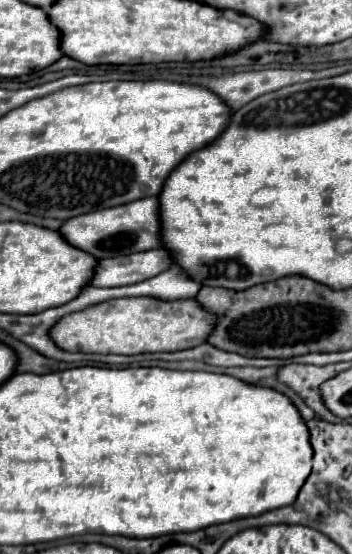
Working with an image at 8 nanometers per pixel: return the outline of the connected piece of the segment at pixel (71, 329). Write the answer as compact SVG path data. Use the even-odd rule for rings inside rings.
M116 298L96 306L62 316L50 330L52 342L66 352L92 354L146 354L146 352L176 352L206 342L206 336L216 324L214 314L208 314L196 300L160 302L156 298Z

